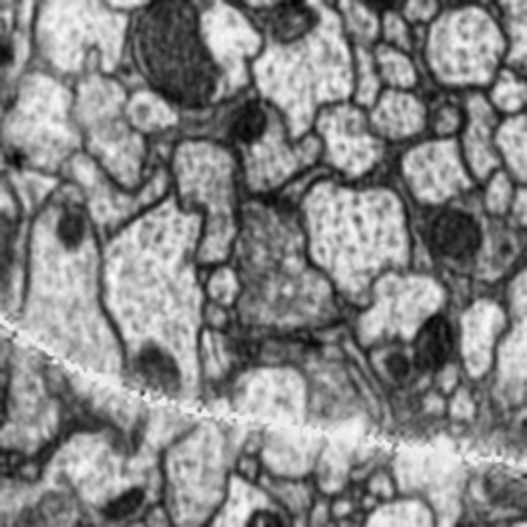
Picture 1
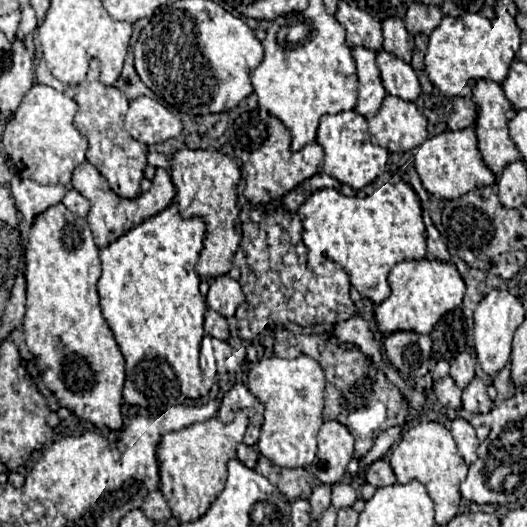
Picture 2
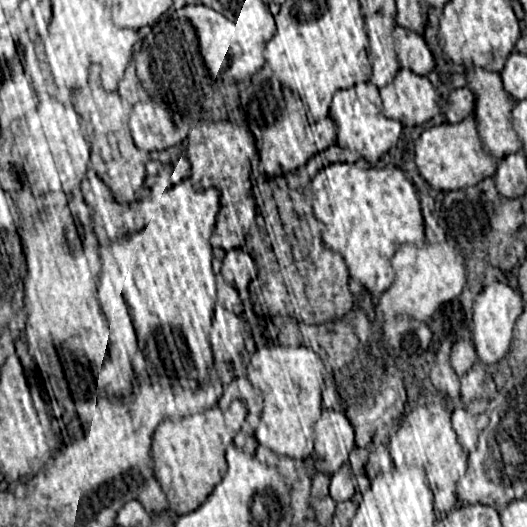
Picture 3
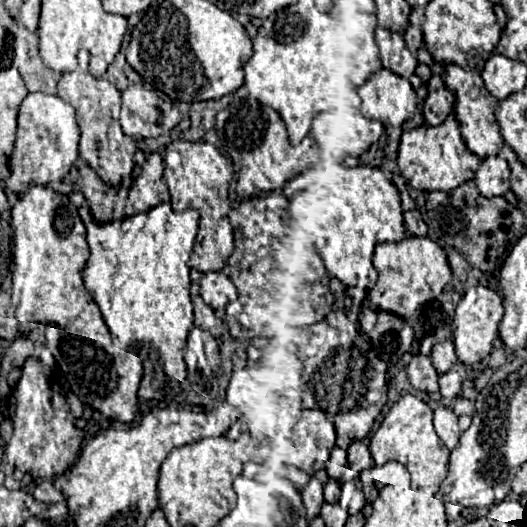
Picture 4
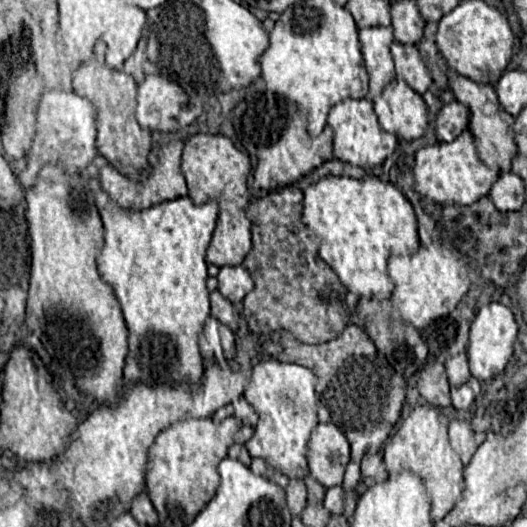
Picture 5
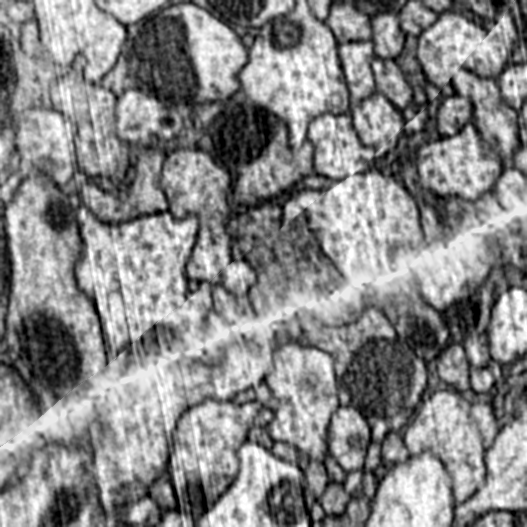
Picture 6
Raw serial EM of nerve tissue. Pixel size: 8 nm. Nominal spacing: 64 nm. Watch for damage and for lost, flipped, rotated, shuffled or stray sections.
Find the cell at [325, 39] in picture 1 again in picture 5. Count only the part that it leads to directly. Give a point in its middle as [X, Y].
[314, 58]

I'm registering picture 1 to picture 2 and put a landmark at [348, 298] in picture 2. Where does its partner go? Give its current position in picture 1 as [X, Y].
[333, 305]

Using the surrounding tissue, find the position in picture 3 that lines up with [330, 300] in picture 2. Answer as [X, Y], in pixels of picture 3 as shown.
[329, 292]

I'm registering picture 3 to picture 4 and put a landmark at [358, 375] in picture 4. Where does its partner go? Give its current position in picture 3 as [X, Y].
[378, 374]

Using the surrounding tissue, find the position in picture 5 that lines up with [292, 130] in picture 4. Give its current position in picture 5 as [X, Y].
[309, 125]

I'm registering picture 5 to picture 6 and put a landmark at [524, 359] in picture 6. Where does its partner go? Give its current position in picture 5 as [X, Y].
[504, 375]

